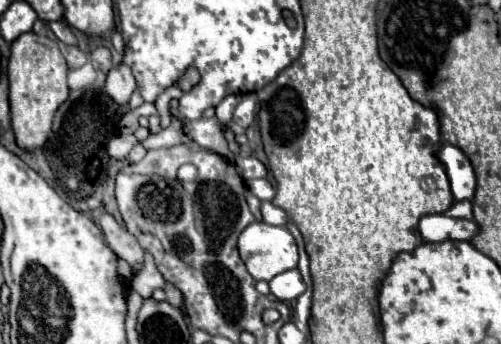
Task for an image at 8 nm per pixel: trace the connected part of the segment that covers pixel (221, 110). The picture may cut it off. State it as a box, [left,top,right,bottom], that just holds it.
[216,96,240,128]

